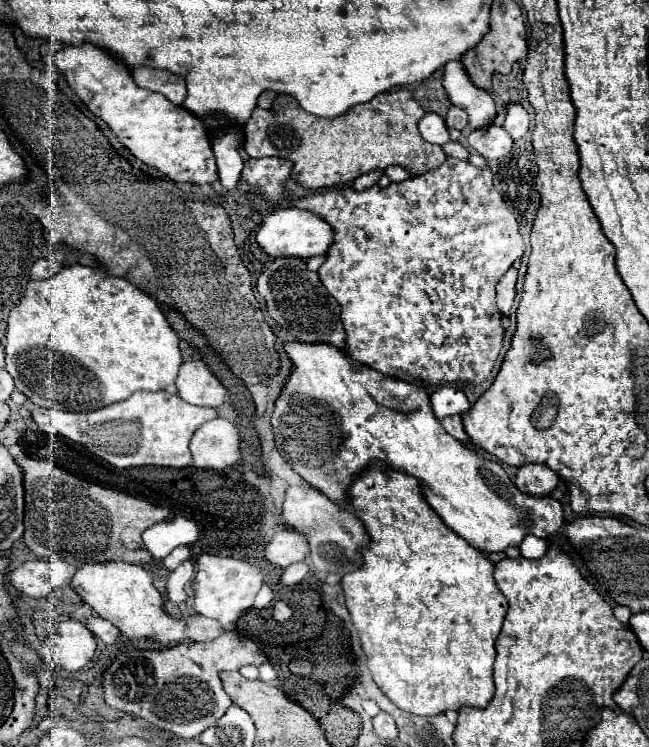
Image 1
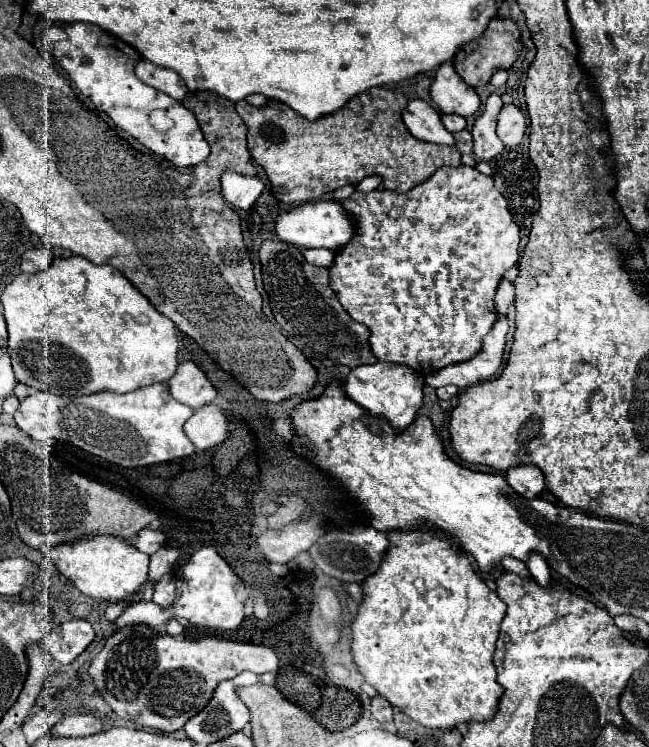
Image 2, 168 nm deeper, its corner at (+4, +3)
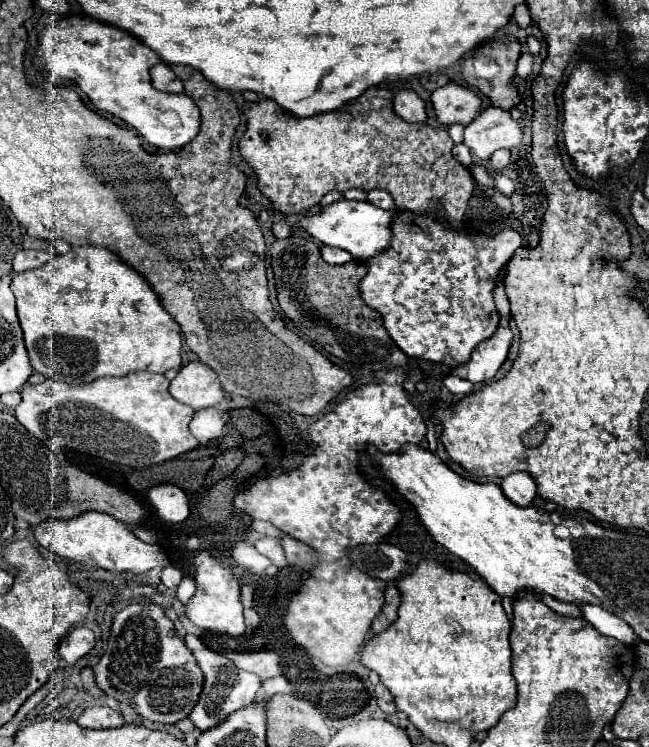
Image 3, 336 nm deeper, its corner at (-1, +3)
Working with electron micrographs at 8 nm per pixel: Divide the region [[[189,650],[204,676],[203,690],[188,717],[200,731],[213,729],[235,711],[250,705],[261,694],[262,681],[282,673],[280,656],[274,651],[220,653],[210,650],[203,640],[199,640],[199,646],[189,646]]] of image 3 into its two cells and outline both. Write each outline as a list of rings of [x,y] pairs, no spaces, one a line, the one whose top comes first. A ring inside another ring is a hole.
[[[199,640],[199,646],[189,646],[189,650],[204,676],[203,690],[188,717],[198,730],[213,729],[222,721],[226,721],[235,711],[250,705],[261,694],[262,680],[252,672],[239,669],[230,658],[226,658],[226,653],[210,650],[203,640]]]
[[[274,651],[226,653],[226,658],[230,658],[239,669],[257,675],[262,681],[282,673],[280,656]]]

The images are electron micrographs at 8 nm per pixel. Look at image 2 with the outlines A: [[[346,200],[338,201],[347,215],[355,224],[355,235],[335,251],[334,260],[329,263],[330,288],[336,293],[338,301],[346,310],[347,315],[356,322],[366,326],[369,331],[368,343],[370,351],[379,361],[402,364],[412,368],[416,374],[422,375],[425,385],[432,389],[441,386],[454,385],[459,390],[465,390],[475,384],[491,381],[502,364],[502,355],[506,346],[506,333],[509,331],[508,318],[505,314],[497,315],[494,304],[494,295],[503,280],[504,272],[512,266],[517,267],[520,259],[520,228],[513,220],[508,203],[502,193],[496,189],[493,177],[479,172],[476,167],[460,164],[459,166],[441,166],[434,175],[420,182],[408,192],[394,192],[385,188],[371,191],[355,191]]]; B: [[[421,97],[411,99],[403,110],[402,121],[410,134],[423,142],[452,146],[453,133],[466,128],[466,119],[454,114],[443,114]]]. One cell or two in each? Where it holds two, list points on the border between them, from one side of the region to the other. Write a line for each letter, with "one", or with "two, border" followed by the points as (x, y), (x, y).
A: two, border (497, 315), (482, 338), (481, 350), (476, 355), (424, 377)
B: two, border (441, 113), (441, 123), (452, 133)

